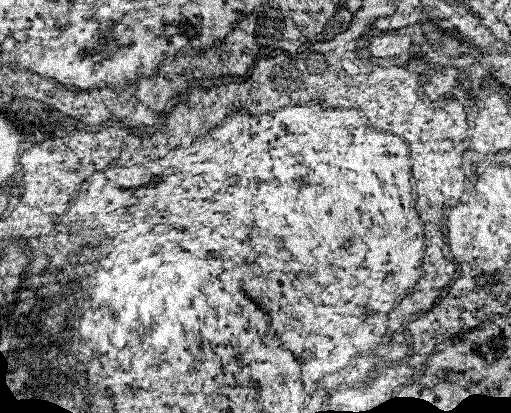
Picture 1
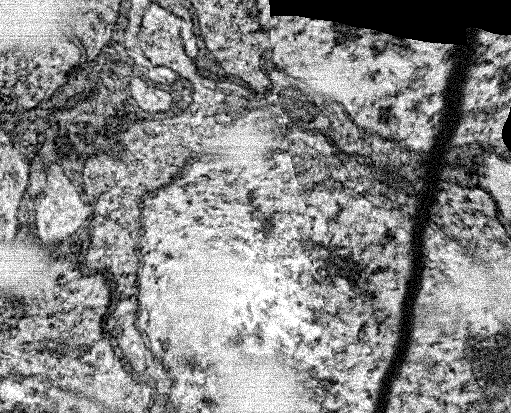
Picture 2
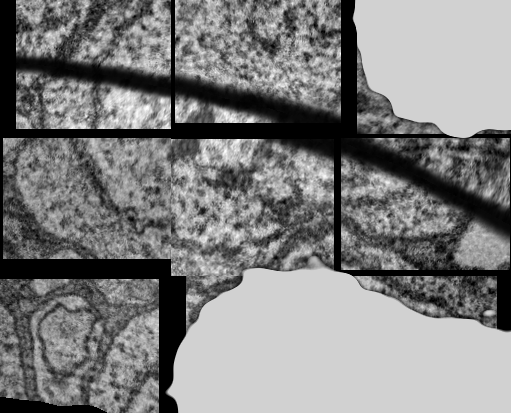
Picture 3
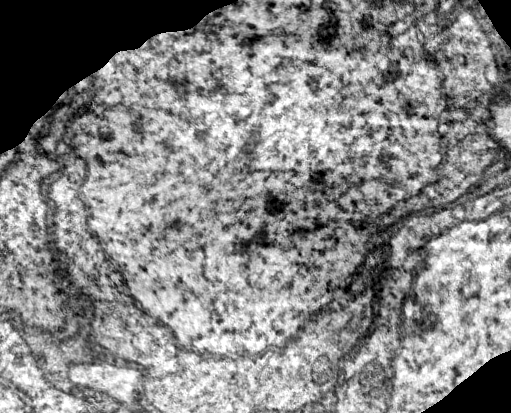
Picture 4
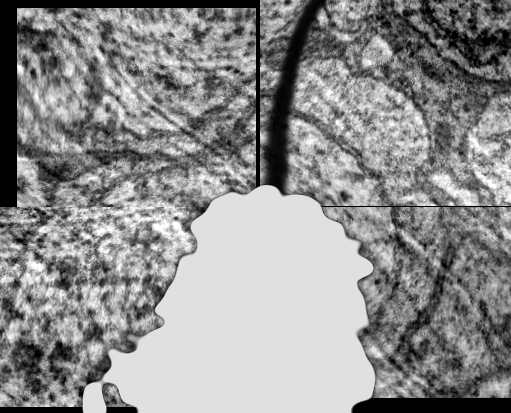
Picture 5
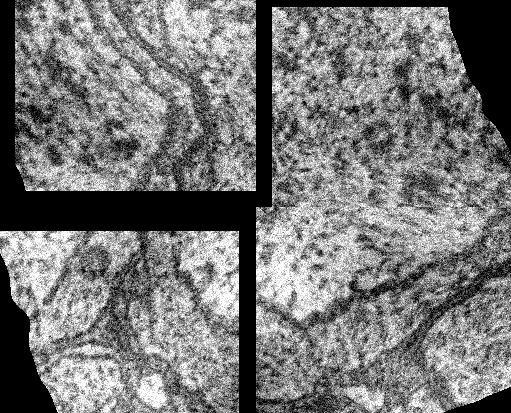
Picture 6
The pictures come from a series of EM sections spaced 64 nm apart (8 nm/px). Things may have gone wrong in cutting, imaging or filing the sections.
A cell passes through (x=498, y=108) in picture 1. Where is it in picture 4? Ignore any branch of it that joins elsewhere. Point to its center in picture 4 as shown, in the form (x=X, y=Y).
(x=115, y=381)

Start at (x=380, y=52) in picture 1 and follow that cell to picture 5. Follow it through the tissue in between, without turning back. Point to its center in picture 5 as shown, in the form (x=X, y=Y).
(x=377, y=52)

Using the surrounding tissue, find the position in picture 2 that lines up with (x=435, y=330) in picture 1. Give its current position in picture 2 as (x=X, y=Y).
(x=129, y=392)

